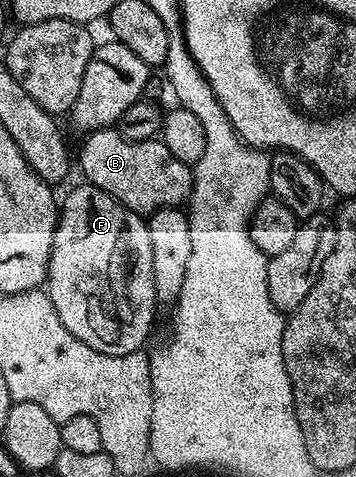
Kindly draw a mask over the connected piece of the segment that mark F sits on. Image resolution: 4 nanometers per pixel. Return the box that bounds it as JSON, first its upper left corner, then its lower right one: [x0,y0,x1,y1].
[45,182,158,355]

